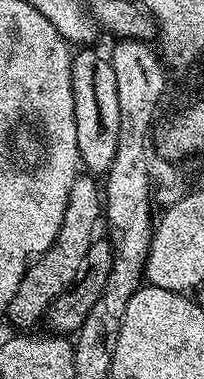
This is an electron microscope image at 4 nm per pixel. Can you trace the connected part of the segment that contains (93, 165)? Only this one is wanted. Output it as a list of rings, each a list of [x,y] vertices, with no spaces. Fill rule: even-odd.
[[[85,47],[72,56],[71,80],[80,162],[92,176],[101,177],[111,168],[113,158],[116,157],[117,135],[120,133],[120,106],[110,60],[104,54],[101,56],[93,50],[95,49]]]

